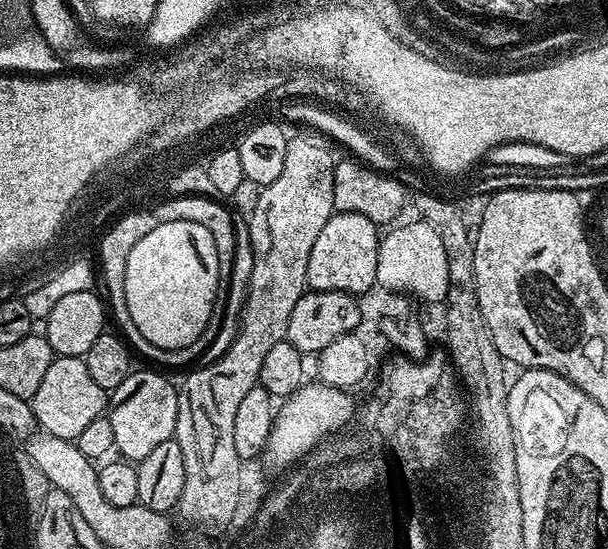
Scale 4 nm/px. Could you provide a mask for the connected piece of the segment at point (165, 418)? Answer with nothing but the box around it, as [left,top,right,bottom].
[106,369,180,461]

